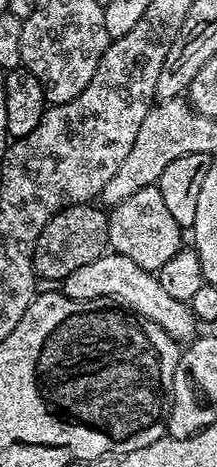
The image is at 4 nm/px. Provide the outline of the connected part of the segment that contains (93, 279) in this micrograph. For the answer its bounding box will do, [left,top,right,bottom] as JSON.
[61,253,197,341]

